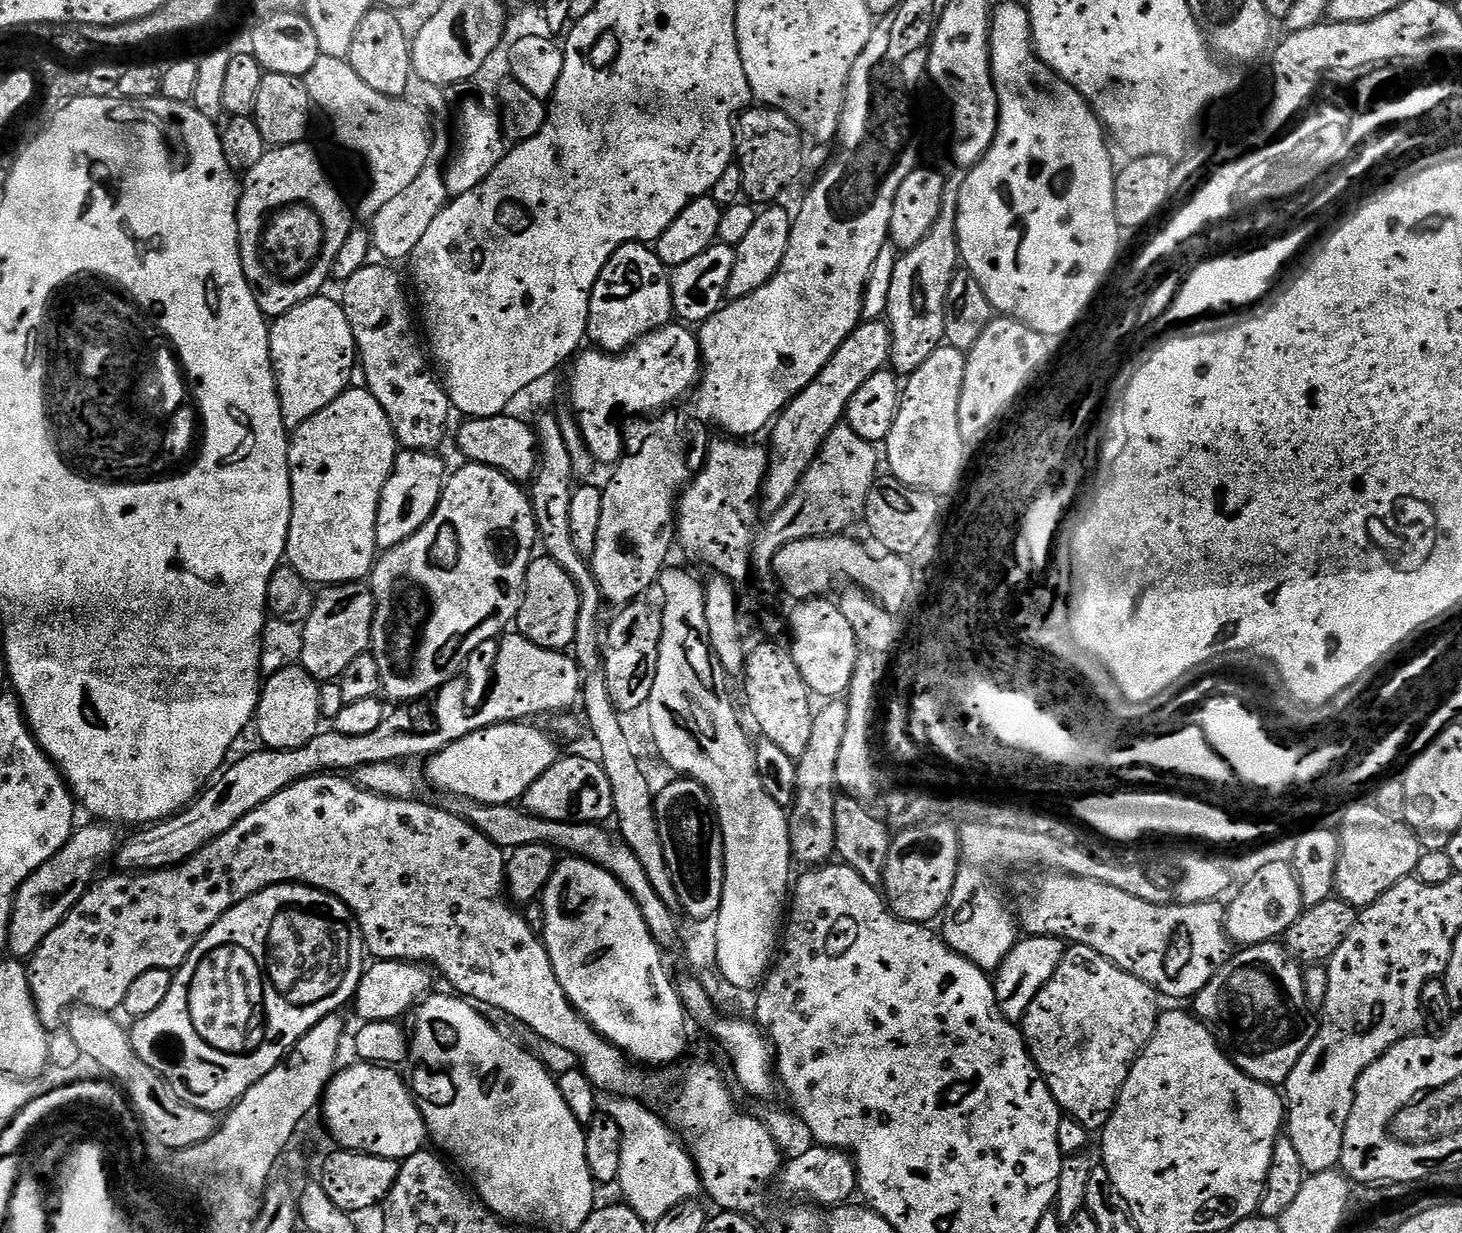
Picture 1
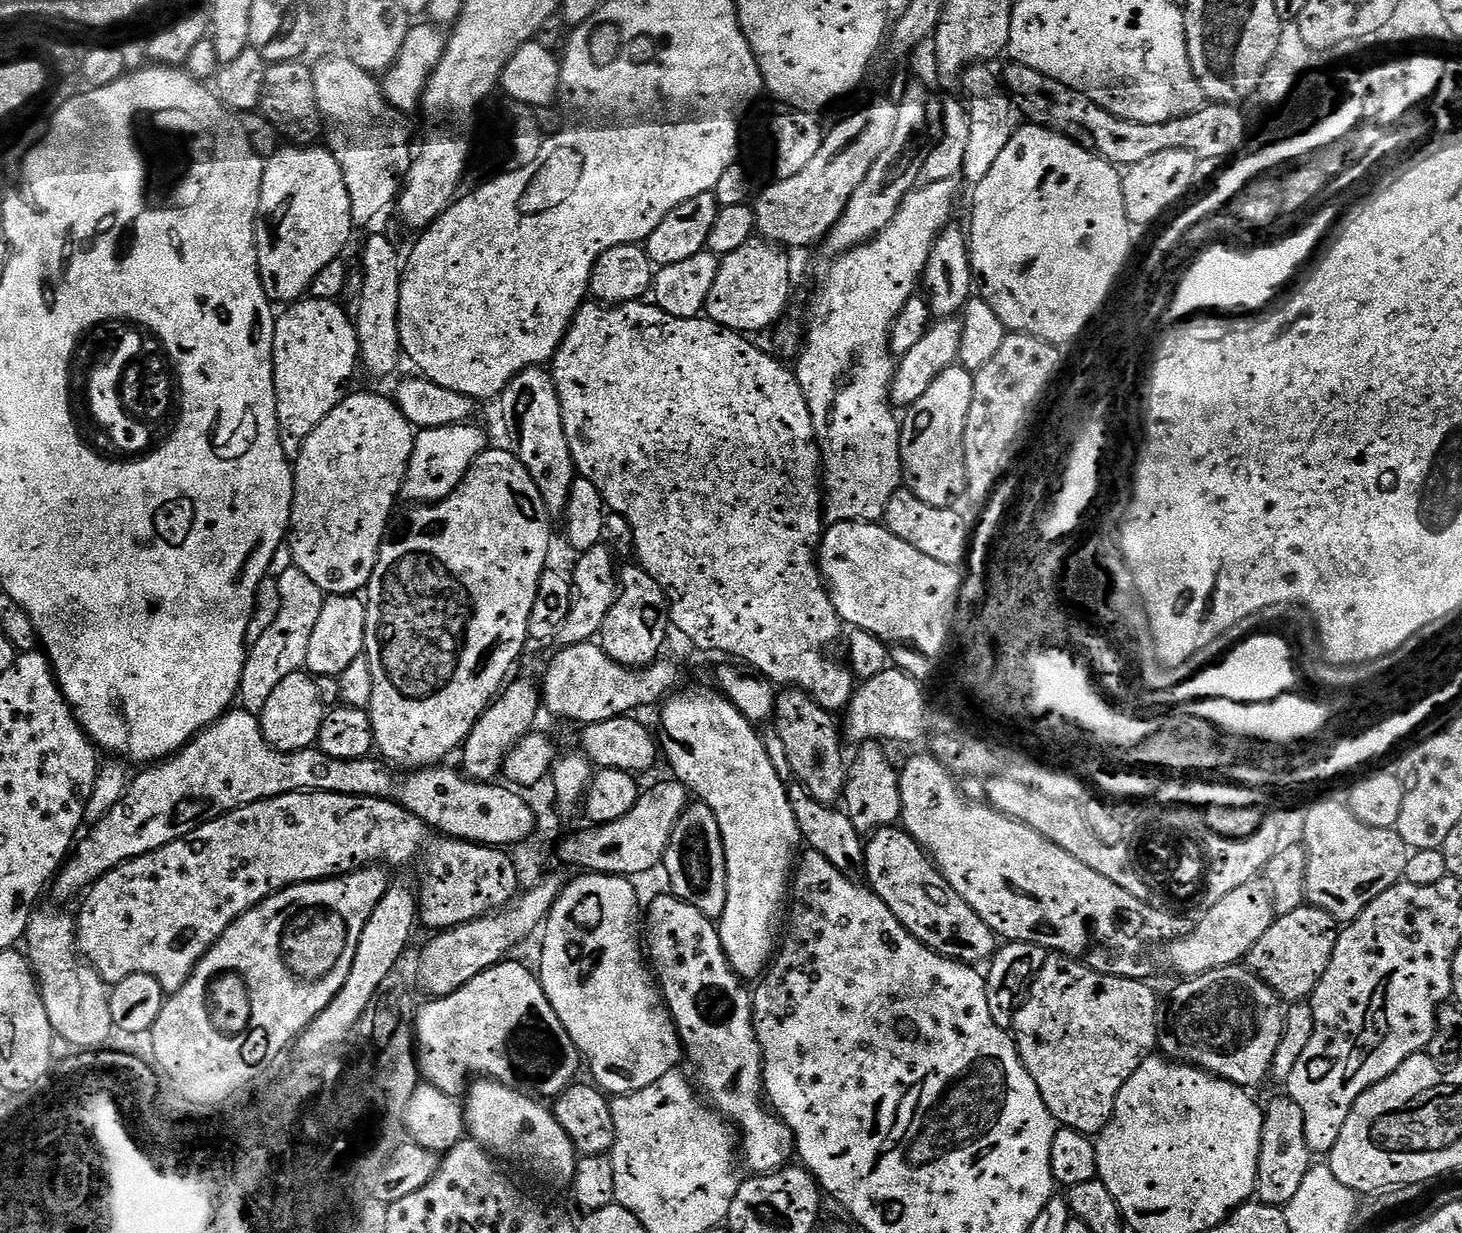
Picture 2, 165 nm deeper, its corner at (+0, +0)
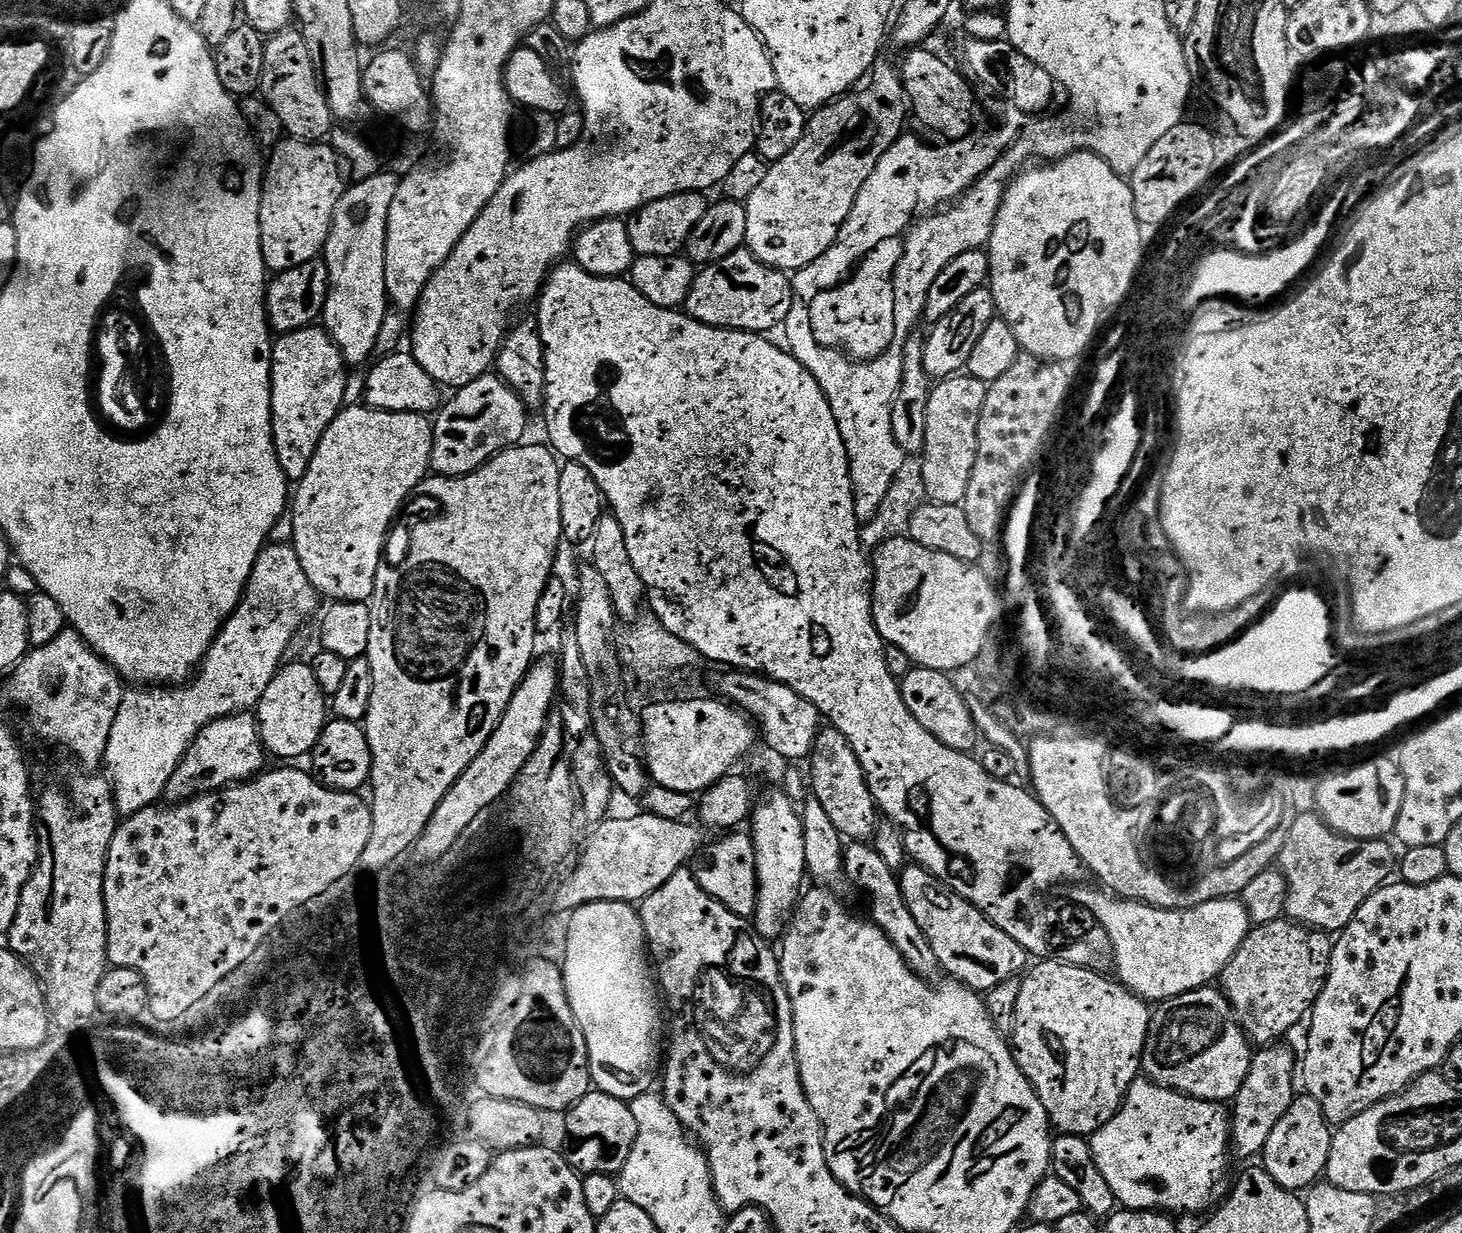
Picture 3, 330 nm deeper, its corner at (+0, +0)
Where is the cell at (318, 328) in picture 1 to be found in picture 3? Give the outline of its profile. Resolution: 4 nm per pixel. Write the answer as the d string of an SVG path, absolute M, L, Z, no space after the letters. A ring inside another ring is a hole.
M320 326L299 328L293 332L283 333L272 345L272 433L274 446L278 454L278 462L289 481L299 482L310 466L310 458L314 458L314 450L318 450L318 442L322 442L322 434L334 422L334 418L343 407L343 395L346 389L349 369L344 363L338 346L328 337Z

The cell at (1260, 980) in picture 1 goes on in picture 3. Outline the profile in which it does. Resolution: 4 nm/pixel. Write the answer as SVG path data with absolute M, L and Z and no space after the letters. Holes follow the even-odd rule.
M1205 986L1163 1001L1155 1009L1142 1072L1147 1079L1175 1092L1199 1100L1232 1102L1246 1082L1253 1055L1253 1045L1240 1027L1232 1003L1219 987Z

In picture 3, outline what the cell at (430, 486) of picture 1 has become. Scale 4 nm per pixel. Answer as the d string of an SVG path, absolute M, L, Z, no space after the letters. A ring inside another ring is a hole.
M495 374L482 375L474 382L467 384L465 388L455 389L451 396L452 401L449 404L447 401L435 413L432 425L432 463L430 468L435 475L451 478L470 474L499 452L519 445L525 439L524 431L528 428L529 409L524 407L520 395L499 376Z

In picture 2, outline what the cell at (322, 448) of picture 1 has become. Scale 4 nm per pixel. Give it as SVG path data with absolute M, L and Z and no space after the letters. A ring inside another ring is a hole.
M356 392L345 395L344 400L318 422L314 434L310 434L299 445L300 453L294 456L294 475L296 485L294 486L294 502L292 503L292 523L290 525L290 544L292 540L291 563L299 567L313 582L321 587L325 594L334 596L350 596L360 594L367 589L370 578L374 574L374 566L380 557L380 546L385 543L384 531L388 528L388 519L392 516L392 507L402 496L404 479L408 470L408 463L414 454L414 442L416 441L417 429L413 428L411 422L400 412L395 399L384 396L375 396L372 392Z

